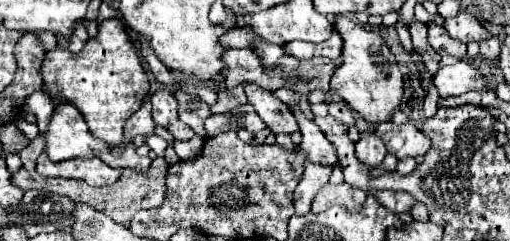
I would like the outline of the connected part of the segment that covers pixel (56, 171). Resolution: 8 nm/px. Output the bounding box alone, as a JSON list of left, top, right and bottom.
[36,151,122,185]

